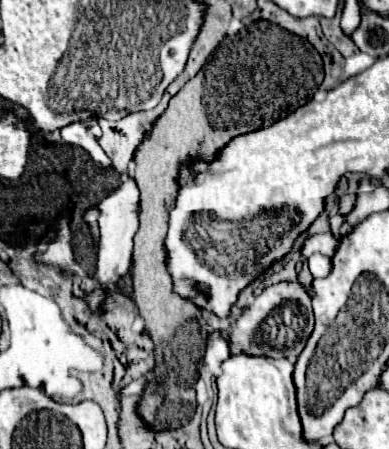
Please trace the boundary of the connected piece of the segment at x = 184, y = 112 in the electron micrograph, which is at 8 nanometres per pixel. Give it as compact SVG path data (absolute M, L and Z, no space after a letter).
M259 20L251 24L233 44L225 40L213 56L207 60L207 64L199 70L199 74L189 80L183 90L173 96L169 108L161 114L151 140L147 140L135 162L135 180L141 190L141 214L139 214L139 230L135 236L135 248L133 248L133 300L139 308L139 314L147 322L147 332L151 334L155 346L157 346L157 358L161 360L161 366L157 370L163 370L163 374L155 382L155 392L143 394L143 402L139 406L141 416L145 422L149 422L151 428L163 430L163 428L179 428L181 418L191 408L191 400L195 400L195 380L199 376L199 362L205 354L205 336L201 332L199 320L205 320L205 312L193 302L185 300L173 290L173 280L167 272L167 250L165 250L165 236L169 228L169 212L173 210L175 198L177 198L177 176L181 170L181 164L187 164L189 160L215 160L217 152L233 140L233 136L241 136L245 132L255 132L257 128L267 128L269 124L277 122L281 116L287 116L287 112L293 112L293 108L299 108L307 104L319 84L323 82L323 62L319 52L303 38L279 28L277 24Z

